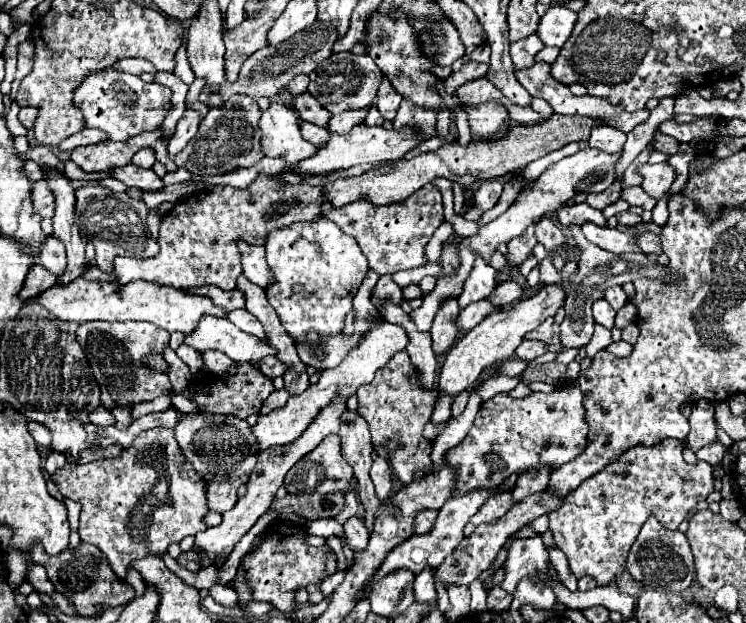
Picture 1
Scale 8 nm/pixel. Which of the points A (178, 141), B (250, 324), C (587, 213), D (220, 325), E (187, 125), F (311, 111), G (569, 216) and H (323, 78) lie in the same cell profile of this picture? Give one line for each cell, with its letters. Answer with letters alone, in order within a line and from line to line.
A E
B
C G
D
F
H

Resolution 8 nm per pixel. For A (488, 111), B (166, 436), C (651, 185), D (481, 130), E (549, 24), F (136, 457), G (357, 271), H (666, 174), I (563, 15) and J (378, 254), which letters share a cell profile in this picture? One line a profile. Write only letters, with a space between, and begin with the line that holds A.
A D
B F
C H
E I
G
J

